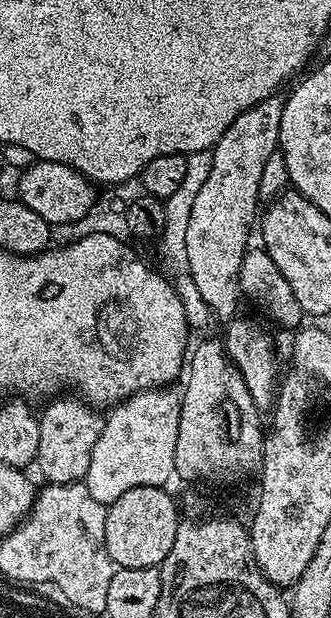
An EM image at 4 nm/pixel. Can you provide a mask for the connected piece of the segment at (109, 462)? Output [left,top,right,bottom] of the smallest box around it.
[83,388,181,504]

